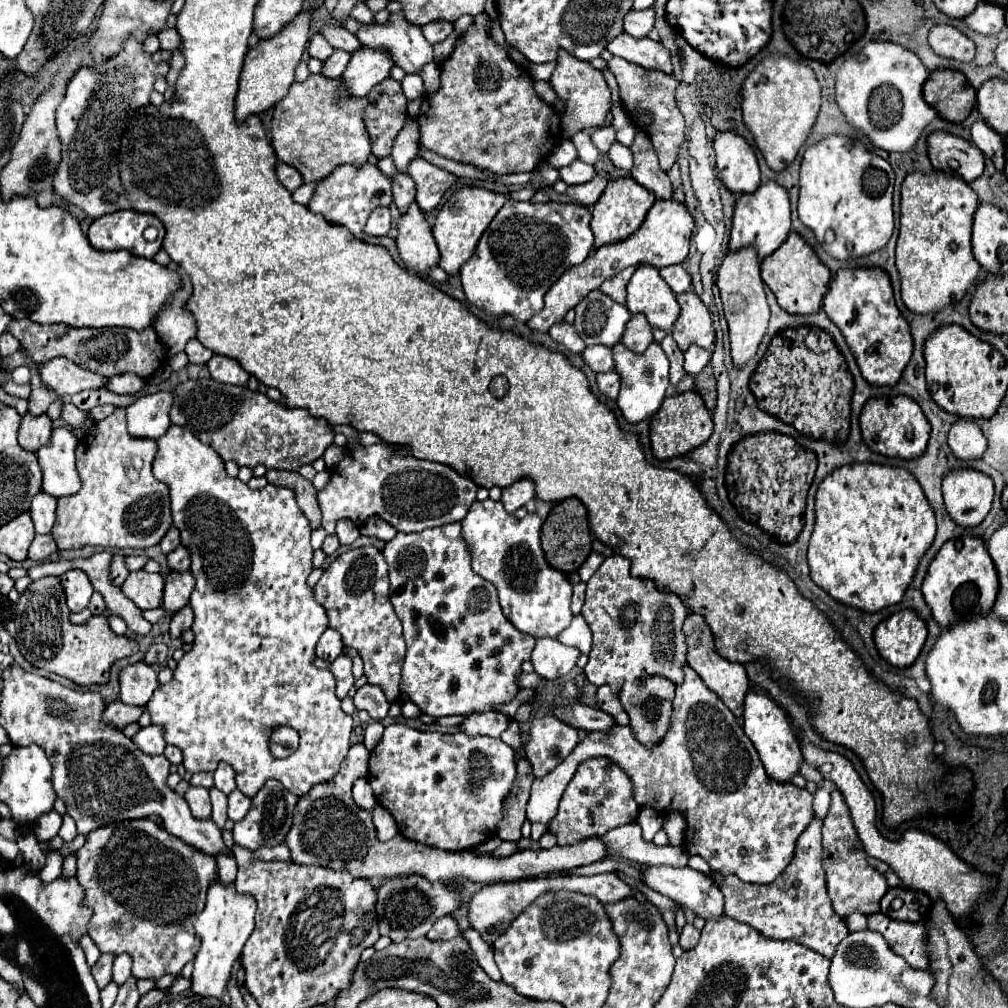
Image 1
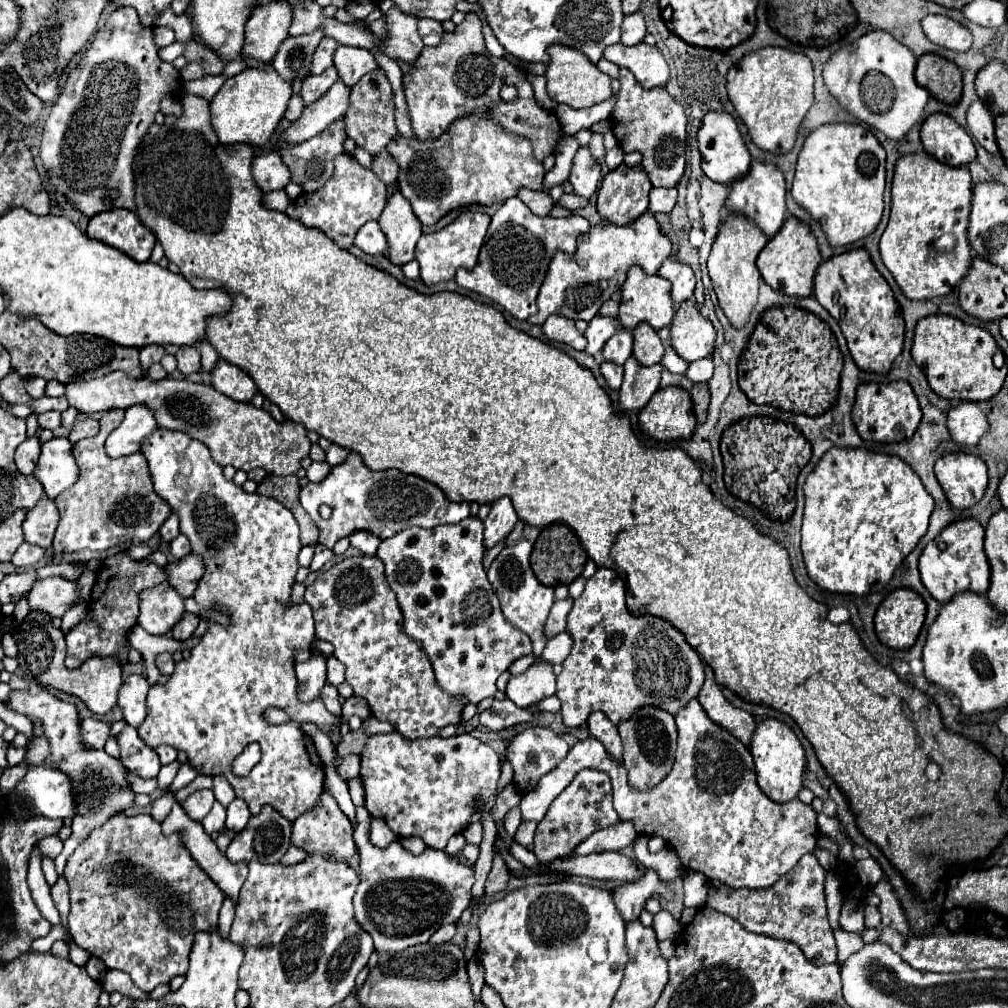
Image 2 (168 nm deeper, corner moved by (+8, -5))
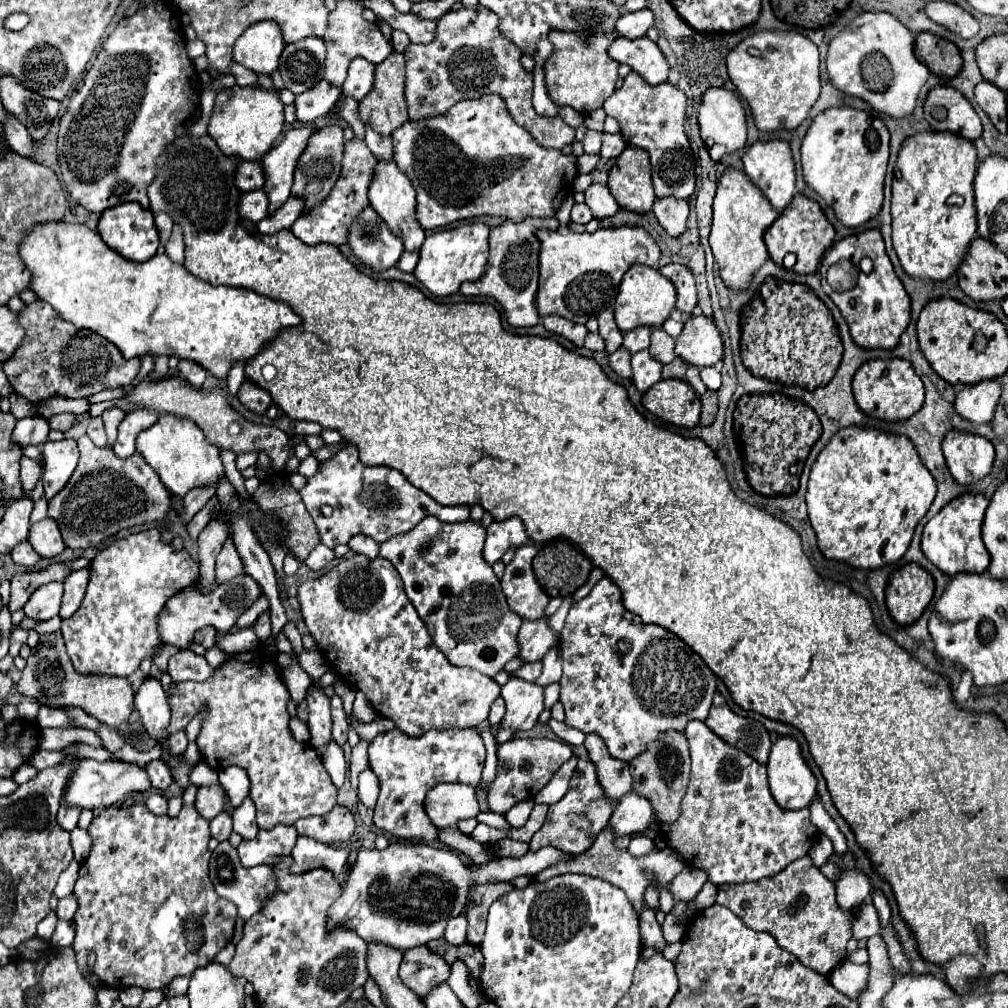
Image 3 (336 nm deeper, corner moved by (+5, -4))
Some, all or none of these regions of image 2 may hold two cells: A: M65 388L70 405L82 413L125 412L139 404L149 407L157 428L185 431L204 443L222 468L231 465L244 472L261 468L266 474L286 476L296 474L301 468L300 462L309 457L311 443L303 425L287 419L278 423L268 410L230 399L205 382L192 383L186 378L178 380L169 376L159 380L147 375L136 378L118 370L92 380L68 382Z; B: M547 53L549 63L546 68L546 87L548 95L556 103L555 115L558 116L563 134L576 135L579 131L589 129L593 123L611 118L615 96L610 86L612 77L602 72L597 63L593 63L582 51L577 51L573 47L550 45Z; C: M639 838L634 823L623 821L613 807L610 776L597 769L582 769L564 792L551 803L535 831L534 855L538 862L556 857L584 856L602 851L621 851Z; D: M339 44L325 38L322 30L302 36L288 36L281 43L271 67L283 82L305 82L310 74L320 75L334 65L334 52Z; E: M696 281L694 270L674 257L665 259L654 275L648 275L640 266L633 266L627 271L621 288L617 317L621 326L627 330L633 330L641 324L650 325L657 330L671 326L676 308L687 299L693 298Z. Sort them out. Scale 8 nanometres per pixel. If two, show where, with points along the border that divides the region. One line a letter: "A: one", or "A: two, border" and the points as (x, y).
A: one
B: two, border (613, 96), (584, 108), (573, 108), (565, 103), (559, 104)
C: two, border (620, 820), (594, 830), (571, 855)
D: two, border (324, 38), (314, 49), (310, 63), (311, 73)
E: two, border (657, 274), (665, 278), (671, 285), (670, 295), (675, 308)

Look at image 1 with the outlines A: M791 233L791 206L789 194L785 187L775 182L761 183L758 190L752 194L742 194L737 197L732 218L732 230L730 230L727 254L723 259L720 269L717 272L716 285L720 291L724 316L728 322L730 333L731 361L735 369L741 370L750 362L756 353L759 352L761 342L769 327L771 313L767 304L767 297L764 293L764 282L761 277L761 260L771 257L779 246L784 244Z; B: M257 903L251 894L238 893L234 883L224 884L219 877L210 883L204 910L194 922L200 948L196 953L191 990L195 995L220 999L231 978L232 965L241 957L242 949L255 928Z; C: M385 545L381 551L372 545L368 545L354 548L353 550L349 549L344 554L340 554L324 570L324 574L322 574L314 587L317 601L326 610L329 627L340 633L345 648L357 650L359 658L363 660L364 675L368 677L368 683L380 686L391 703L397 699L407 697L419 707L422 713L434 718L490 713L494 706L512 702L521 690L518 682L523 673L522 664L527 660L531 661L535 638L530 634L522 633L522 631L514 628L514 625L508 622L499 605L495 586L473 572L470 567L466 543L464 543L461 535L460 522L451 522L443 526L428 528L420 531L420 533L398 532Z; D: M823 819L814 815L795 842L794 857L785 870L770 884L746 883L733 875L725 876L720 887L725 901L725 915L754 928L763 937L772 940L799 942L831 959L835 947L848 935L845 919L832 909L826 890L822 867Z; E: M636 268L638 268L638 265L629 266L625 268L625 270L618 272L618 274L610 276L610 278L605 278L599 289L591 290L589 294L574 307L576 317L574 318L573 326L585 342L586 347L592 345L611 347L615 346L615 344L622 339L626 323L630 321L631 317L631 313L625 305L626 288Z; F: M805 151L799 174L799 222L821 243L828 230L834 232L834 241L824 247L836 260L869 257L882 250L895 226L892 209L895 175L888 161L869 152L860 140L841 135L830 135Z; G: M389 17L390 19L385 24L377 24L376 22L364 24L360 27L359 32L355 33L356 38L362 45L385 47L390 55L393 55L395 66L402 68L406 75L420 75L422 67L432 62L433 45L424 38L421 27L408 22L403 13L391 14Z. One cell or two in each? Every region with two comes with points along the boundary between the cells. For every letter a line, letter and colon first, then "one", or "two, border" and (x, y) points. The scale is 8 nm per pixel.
A: two, border (728, 252), (736, 252), (750, 247), (760, 260)
B: one
C: two, border (381, 550), (388, 575), (388, 599), (401, 624), (405, 644), (398, 683), (401, 697)
D: one
E: two, border (599, 288), (614, 300), (624, 304)
F: one
G: one

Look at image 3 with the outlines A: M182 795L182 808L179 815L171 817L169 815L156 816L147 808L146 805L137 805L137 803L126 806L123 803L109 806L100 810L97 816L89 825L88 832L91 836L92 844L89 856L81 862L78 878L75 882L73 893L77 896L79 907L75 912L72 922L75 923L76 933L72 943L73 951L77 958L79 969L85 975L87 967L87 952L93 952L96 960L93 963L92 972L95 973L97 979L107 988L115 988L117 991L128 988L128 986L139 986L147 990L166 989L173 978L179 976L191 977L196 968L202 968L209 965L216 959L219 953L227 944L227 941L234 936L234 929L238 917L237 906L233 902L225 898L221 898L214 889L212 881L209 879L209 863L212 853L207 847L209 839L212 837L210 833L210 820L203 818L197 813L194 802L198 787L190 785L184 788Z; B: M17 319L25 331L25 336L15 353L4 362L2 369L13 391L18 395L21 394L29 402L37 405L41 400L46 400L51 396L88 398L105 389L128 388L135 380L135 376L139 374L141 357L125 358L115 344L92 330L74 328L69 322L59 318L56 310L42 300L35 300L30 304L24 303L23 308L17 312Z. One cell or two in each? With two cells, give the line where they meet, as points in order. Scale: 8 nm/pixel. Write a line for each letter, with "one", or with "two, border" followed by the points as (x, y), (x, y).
A: one
B: one

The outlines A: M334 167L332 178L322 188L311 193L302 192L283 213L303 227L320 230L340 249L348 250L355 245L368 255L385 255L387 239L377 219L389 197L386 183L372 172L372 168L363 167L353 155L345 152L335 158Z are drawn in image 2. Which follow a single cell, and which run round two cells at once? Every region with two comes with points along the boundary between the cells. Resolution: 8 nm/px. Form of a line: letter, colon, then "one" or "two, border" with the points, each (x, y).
A: two, border (376, 220), (370, 219), (355, 233), (353, 244)

